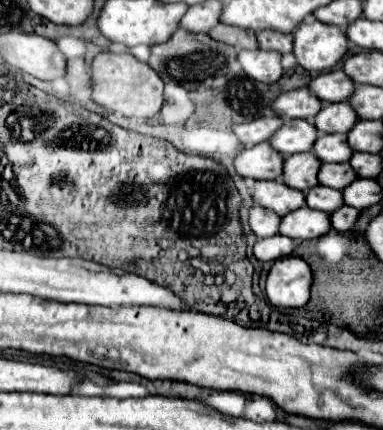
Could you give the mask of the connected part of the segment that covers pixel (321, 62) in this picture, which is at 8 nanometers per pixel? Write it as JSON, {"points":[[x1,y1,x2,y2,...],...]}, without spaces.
{"points":[[320,21,300,23,292,35,292,53,296,55,298,65,306,71,332,69,348,51,344,29,338,25,324,25]]}

